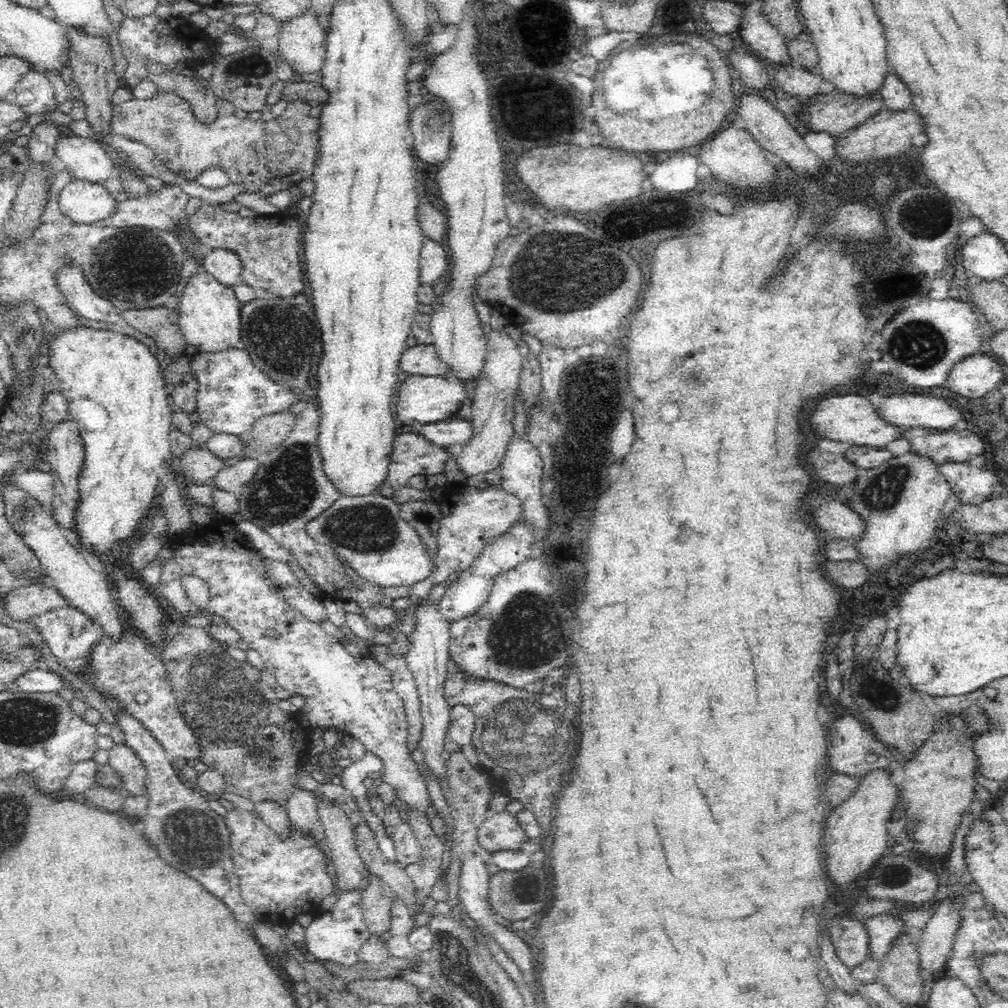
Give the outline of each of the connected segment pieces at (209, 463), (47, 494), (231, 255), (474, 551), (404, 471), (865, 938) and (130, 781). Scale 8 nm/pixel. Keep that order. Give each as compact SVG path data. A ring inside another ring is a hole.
M204 445L187 448L180 453L179 459L181 470L186 477L194 479L198 484L206 483L209 489L214 473L224 466L224 461L214 456Z
M36 469L16 472L6 482L15 484L16 488L28 493L39 503L53 504L55 480L51 472Z
M221 247L206 250L202 264L221 284L232 287L240 281L242 262L232 250Z
M464 482L446 484L442 492L436 492L436 501L442 506L442 519L438 529L435 569L428 578L412 585L412 600L425 599L434 584L449 583L450 574L461 573L472 568L474 562L490 543L521 518L521 501L501 486L490 486L480 490L477 486L466 487Z
M404 432L394 440L392 464L386 483L394 490L409 486L409 479L417 474L427 477L444 472L450 454L442 446L432 444L414 432Z
M838 916L830 926L830 937L838 958L850 968L858 966L869 955L869 934L864 921Z
M124 743L113 745L108 751L108 764L120 776L120 780L123 782L122 788L128 794L146 794L145 778L147 777L147 769L134 749Z

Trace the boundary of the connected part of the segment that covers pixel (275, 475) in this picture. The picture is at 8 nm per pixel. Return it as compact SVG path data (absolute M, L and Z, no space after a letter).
M309 400L290 406L296 415L296 424L274 451L263 454L250 482L240 490L239 513L267 532L278 546L287 550L305 570L312 582L328 599L357 602L364 610L384 605L392 608L394 599L382 593L382 585L366 581L350 567L332 545L321 543L308 534L309 523L320 517L342 495L323 471L318 452L319 410Z

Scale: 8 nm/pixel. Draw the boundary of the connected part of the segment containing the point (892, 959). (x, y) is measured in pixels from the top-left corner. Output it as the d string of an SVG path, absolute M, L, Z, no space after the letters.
M908 933L895 944L882 958L874 982L882 984L898 1002L914 1007L922 1000L925 982L920 977L918 949Z

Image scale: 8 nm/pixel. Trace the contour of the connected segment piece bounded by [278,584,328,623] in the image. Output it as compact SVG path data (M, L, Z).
M286 584L279 586L278 591L283 595L285 601L300 614L304 615L312 622L322 622L328 620L321 598L316 598L304 585L293 586Z

